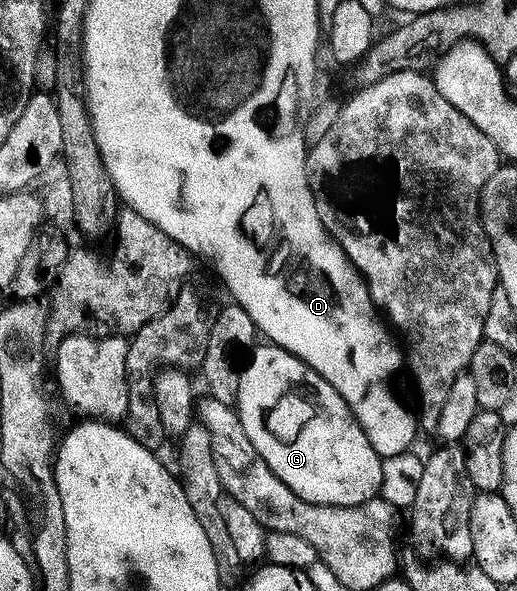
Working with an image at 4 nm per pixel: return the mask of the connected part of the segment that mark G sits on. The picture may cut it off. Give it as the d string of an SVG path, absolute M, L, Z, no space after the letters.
M259 347L250 356L236 403L237 414L260 458L268 462L272 474L276 474L276 478L280 478L288 490L309 504L355 508L379 499L383 459L376 454L376 450L372 450L372 442L368 442L368 434L355 418L348 402L344 402L337 390L300 358L282 348L265 347Z

